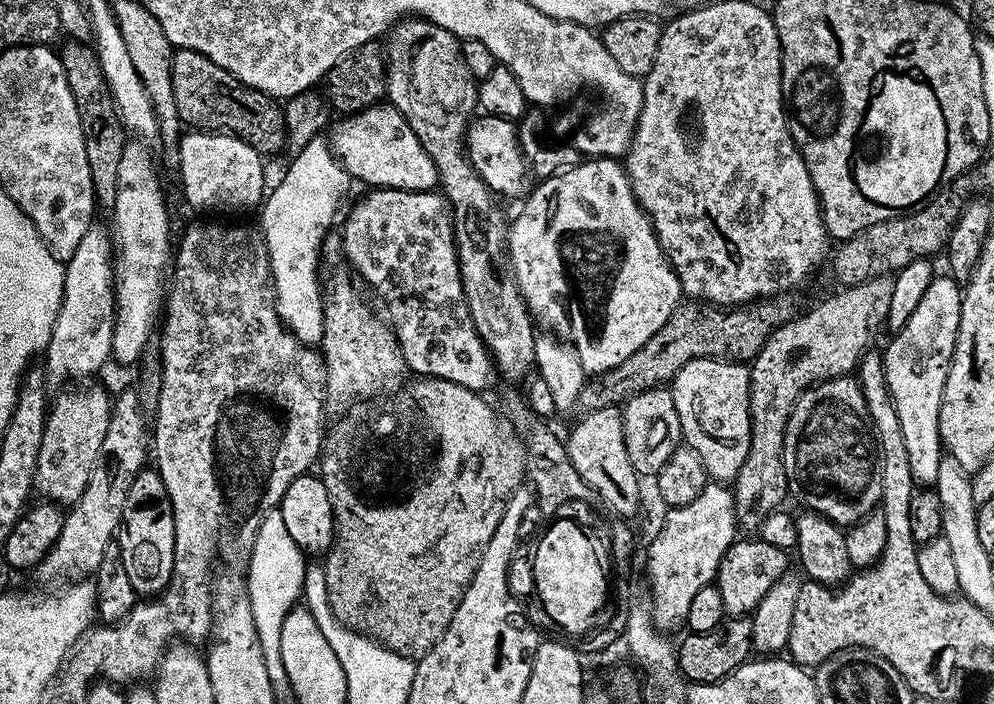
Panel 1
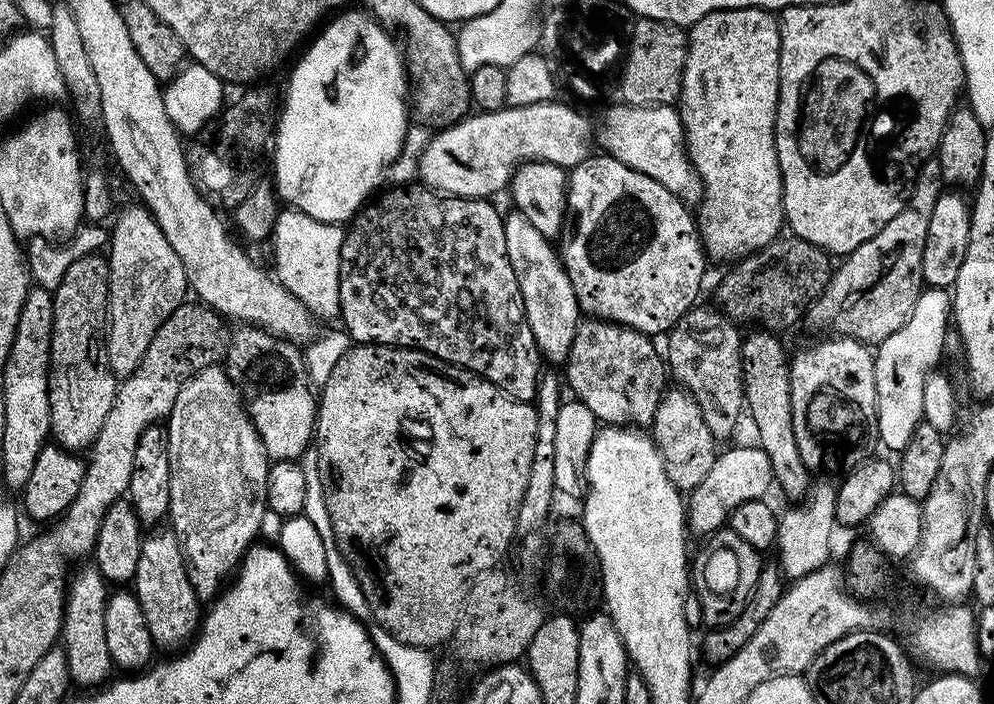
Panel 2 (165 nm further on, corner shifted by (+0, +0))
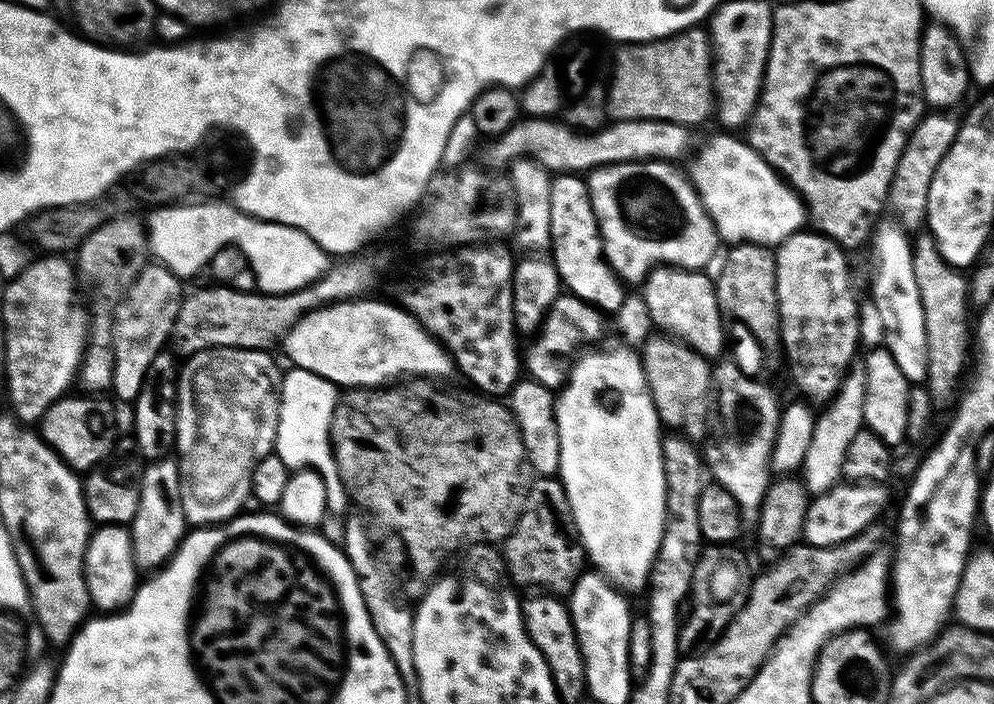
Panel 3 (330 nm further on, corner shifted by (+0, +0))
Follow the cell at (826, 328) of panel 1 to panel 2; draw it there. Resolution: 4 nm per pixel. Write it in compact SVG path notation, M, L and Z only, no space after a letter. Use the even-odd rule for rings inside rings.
M936 158L927 160L916 176L916 182L910 189L910 195L904 208L874 238L864 240L858 250L843 257L842 264L848 272L848 281L837 279L831 286L824 288L822 295L806 312L806 321L814 330L832 330L835 335L854 337L869 346L878 346L891 334L894 334L908 320L913 312L920 293L926 285L922 274L922 250L926 250L926 233L930 227L930 214L934 214L934 202L946 191L946 185L940 176L939 162Z

